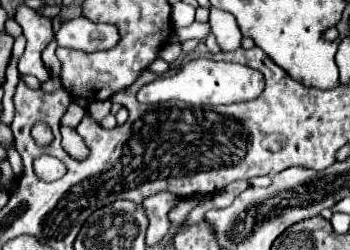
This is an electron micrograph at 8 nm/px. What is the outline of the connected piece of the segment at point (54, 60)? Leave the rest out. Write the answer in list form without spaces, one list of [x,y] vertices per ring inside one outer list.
[[[56,39],[44,49],[42,59],[44,59],[44,65],[46,65],[46,69],[50,71],[50,75],[52,75],[52,77],[58,77],[58,73],[60,73],[60,61],[58,61],[58,57],[54,55],[54,51],[56,51]]]

